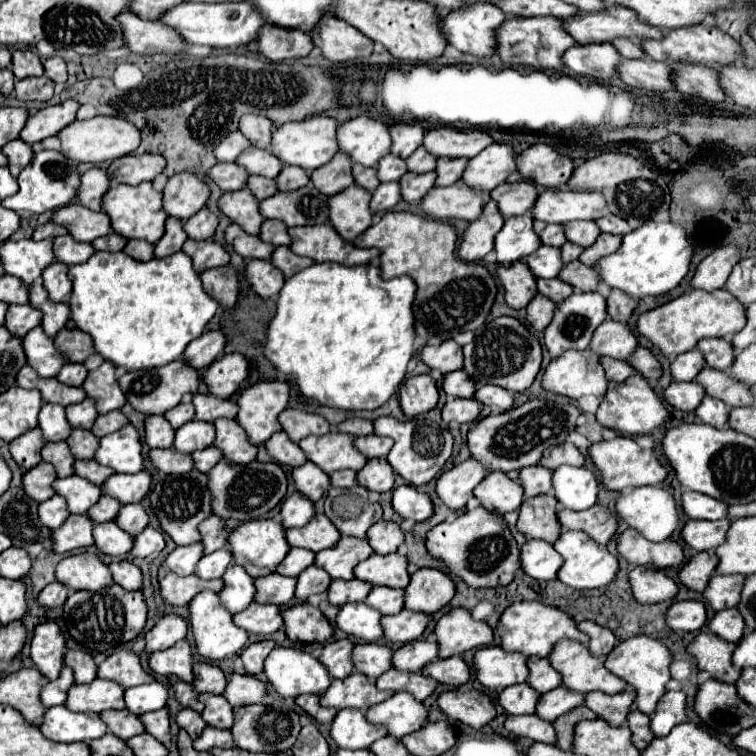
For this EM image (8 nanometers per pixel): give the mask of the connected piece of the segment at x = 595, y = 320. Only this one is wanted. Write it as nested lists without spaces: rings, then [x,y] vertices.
[[[592,291],[592,293],[572,293],[568,299],[564,299],[554,313],[552,323],[548,325],[548,329],[544,329],[544,343],[548,353],[556,359],[560,357],[564,351],[568,349],[586,349],[590,343],[592,333],[596,331],[596,327],[606,319],[606,299]]]

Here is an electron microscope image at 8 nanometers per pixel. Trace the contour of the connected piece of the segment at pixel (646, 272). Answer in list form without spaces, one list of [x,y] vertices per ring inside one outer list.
[[[648,221],[642,227],[624,235],[620,249],[612,255],[606,255],[596,263],[600,281],[610,289],[620,289],[634,299],[642,299],[648,295],[664,295],[674,289],[682,277],[688,273],[692,259],[692,245],[686,239],[686,233],[680,225],[670,221],[654,223]]]

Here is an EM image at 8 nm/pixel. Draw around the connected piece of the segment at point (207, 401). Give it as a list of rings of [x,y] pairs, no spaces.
[[[194,395],[194,407],[196,407],[196,419],[200,421],[214,421],[218,417],[234,419],[238,413],[238,405],[232,399],[218,399],[214,395]]]

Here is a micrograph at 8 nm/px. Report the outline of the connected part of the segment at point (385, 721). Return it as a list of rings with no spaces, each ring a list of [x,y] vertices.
[[[406,691],[394,693],[390,699],[366,711],[366,719],[374,725],[384,725],[388,735],[394,739],[418,731],[422,725],[428,723],[426,717],[428,717],[426,707]]]

